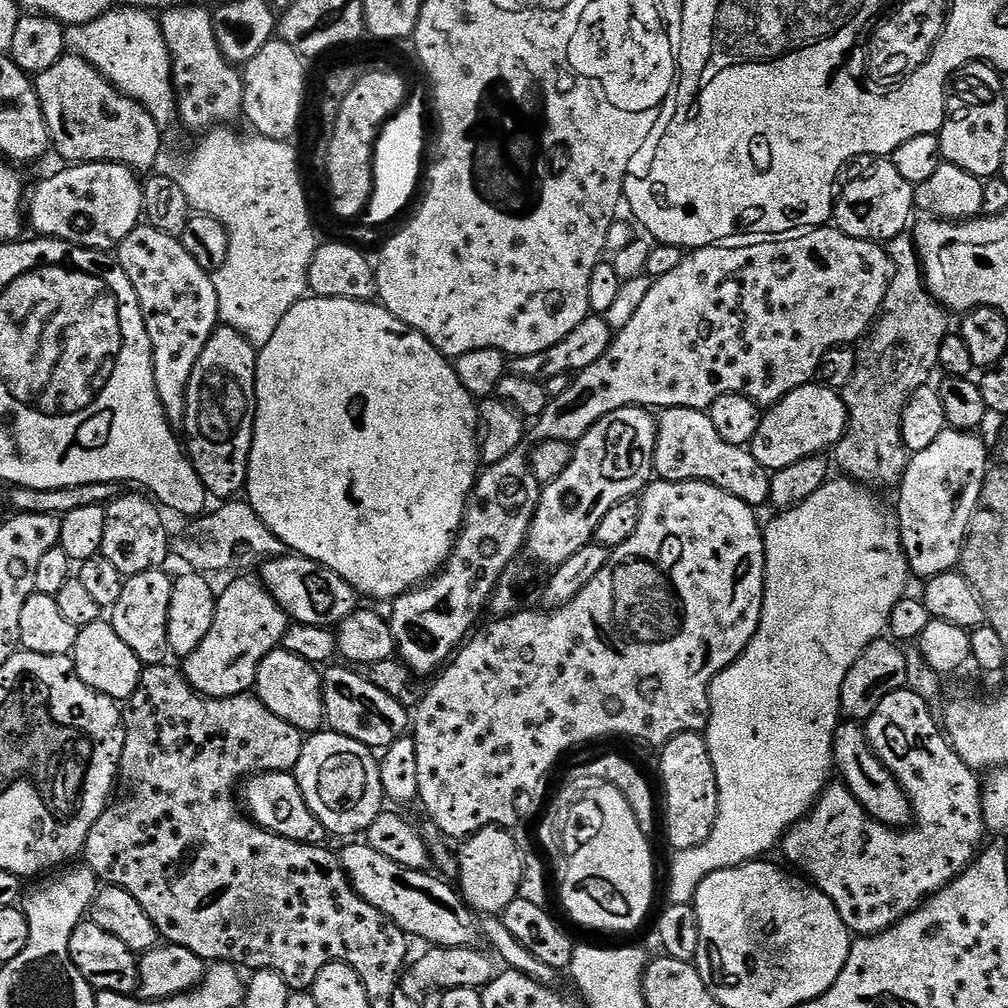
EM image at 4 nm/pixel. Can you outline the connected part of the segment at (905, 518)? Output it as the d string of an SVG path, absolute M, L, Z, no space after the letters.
M947 427L926 450L911 453L908 468L900 479L894 515L913 577L937 576L959 565L968 527L990 471L988 444L976 435L980 434Z

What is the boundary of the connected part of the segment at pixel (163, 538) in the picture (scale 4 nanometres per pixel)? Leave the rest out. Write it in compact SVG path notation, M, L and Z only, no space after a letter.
M121 494L104 508L106 530L102 534L100 555L106 558L106 562L111 562L125 578L146 574L146 570L163 569L168 556L170 560L170 535L164 529L161 509L147 495L144 496Z

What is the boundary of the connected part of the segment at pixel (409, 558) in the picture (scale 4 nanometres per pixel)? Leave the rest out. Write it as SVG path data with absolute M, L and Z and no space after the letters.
M321 296L305 298L278 322L274 338L259 349L256 358L256 425L248 463L246 500L258 518L278 534L285 549L334 570L334 574L346 578L361 597L373 596L376 600L391 602L441 571L456 545L456 535L460 533L464 512L468 509L468 498L482 471L479 427L480 410L476 397L458 382L453 361L442 355L418 330L406 326L406 322L394 318L394 314L376 302Z

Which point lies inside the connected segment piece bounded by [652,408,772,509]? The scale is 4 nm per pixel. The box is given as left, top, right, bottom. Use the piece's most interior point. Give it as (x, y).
(688, 448)

